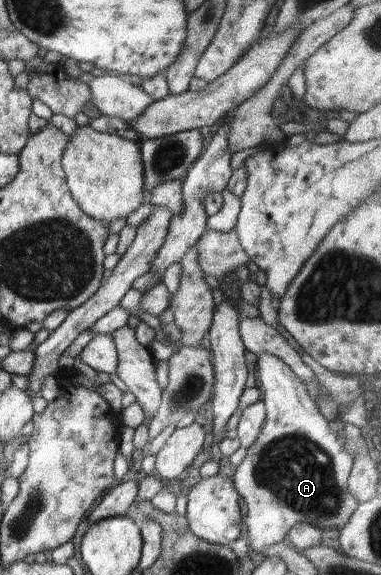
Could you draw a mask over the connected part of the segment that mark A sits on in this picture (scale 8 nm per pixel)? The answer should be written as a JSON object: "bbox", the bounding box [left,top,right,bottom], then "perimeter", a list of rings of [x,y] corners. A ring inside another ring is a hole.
{"bbox":[229,351,358,551],"perimeter":[[[262,351],[257,357],[261,400],[266,407],[266,418],[259,437],[247,448],[244,460],[229,474],[248,507],[246,524],[251,550],[262,551],[268,545],[286,541],[289,530],[297,523],[305,522],[322,530],[328,527],[343,529],[357,509],[358,501],[347,486],[354,457],[344,450],[305,384],[276,355]]]}

